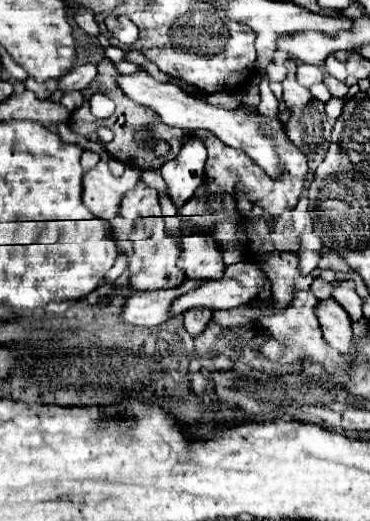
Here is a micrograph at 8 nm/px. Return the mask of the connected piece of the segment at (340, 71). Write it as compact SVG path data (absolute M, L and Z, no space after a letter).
M333 53L328 56L328 58L325 60L325 69L327 71L327 67L330 67L329 72L334 77L338 78L341 81L345 81L348 76L346 67L344 64L334 58L336 57Z

